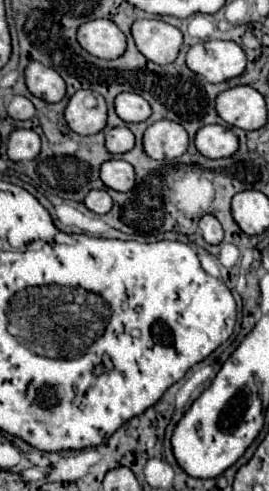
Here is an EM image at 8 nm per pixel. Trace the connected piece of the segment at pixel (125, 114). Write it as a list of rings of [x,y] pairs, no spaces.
[[[121,93],[115,99],[115,111],[125,123],[139,123],[151,115],[149,103],[135,93]]]

